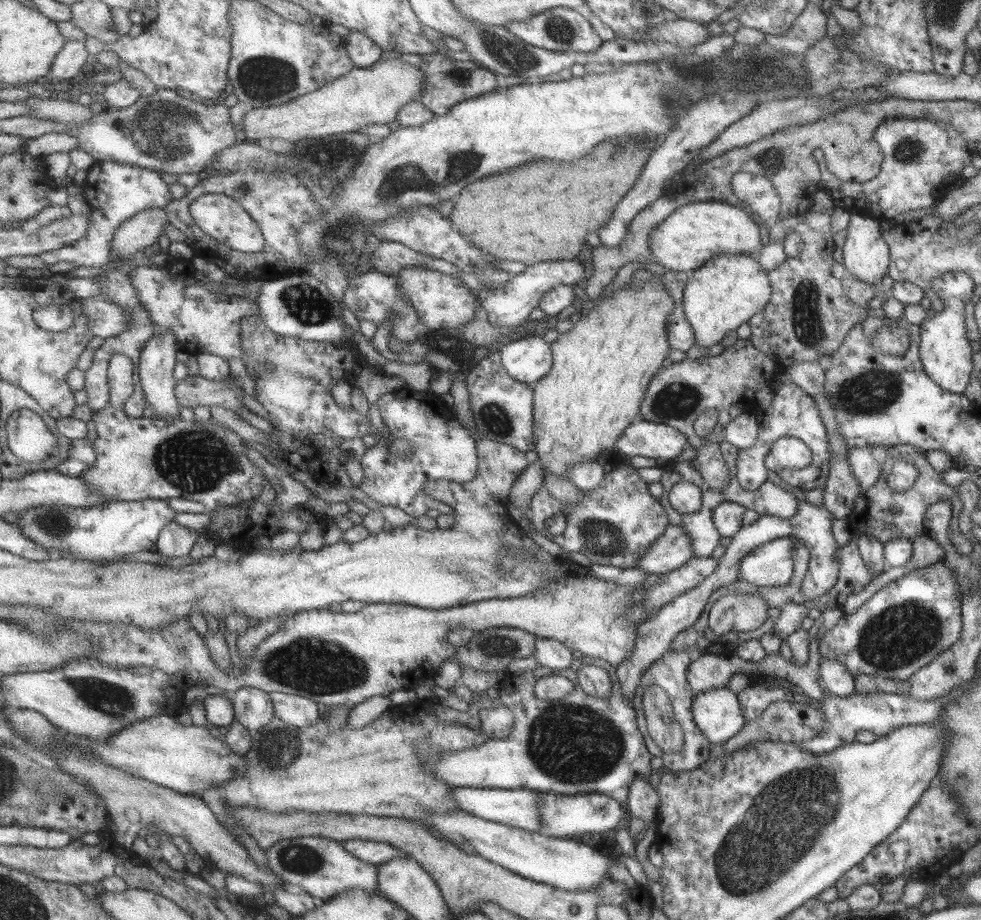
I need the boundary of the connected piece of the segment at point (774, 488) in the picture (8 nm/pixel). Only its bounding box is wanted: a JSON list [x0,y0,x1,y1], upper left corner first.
[752,482,797,519]

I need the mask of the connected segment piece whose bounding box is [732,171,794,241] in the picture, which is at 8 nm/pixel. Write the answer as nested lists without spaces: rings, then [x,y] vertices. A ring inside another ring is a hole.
[[[736,172],[732,177],[732,188],[736,198],[742,200],[758,219],[764,220],[770,241],[784,239],[787,233],[794,232],[791,221],[780,218],[781,198],[769,178],[751,172]]]

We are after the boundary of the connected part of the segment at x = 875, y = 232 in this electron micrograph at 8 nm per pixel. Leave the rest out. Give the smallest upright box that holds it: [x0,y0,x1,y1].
[843,213,890,287]

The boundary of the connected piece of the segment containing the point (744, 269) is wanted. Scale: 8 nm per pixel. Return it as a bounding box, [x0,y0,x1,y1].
[684,254,771,350]

